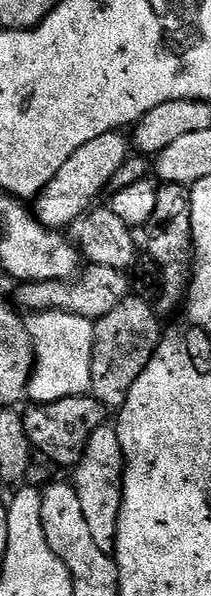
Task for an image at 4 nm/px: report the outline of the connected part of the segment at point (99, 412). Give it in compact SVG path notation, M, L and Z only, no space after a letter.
M90 394L61 398L48 404L31 404L28 409L28 412L22 413L22 418L32 449L67 470L74 469L75 465L81 462L81 454L85 454L89 438L93 438L95 430L108 423L109 416L109 409Z

